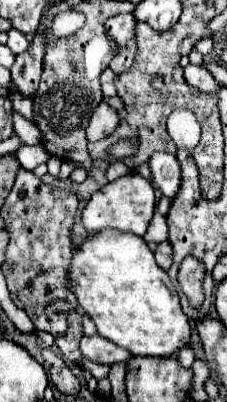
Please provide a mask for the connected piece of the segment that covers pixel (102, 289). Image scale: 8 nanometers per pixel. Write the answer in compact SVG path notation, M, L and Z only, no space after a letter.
M97 231L79 247L73 247L69 263L69 289L77 295L79 307L97 325L97 333L119 347L125 347L135 357L171 357L189 343L191 327L187 315L181 311L179 295L165 285L167 273L155 263L155 257L143 237L125 231Z

